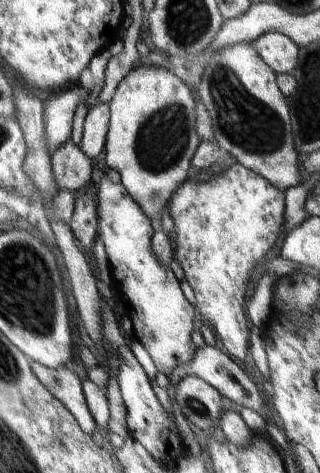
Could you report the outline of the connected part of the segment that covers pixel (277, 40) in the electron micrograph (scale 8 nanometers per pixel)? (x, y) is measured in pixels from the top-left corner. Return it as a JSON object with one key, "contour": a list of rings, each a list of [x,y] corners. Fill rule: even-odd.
{"contour":[[[280,33],[260,35],[253,43],[258,56],[276,73],[292,72],[299,64],[300,47]]]}

